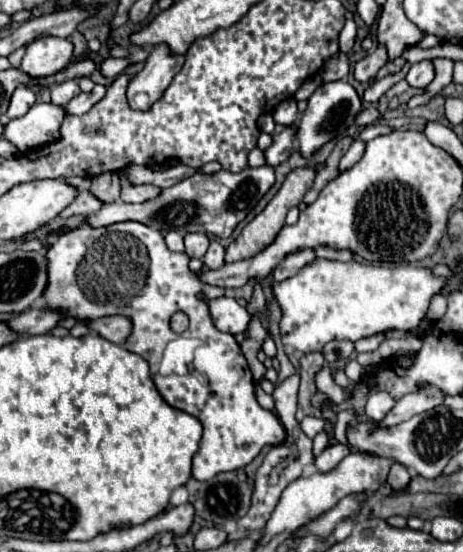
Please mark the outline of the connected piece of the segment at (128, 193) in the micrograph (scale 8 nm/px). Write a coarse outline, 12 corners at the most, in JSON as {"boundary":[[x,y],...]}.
{"boundary":[[123,184],[121,200],[141,204],[159,196],[159,186]]}

